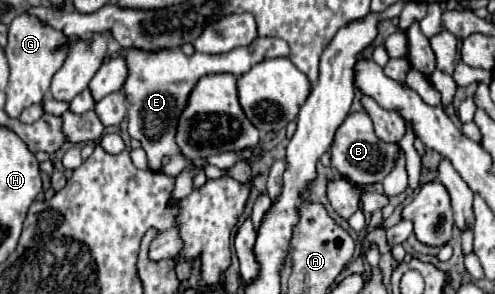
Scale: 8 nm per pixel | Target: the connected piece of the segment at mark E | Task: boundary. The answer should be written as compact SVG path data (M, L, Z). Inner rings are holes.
M257 37L251 45L233 49L223 55L205 55L197 51L193 55L185 55L181 49L159 49L159 53L151 53L137 47L127 47L109 53L107 59L123 57L127 63L127 79L123 83L123 93L129 103L129 135L137 139L145 149L151 169L161 169L161 159L169 157L173 161L173 175L179 175L185 167L185 157L183 153L179 153L179 145L175 145L175 125L179 121L179 113L183 113L183 105L187 105L187 97L191 95L195 81L213 73L231 73L239 77L265 59L287 55L289 45L283 39Z

